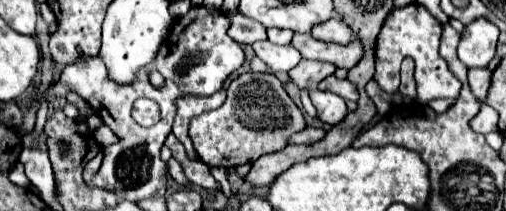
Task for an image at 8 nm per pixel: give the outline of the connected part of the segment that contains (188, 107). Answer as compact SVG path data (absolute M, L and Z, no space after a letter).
M219 91L215 95L209 95L209 97L197 97L197 95L185 95L185 97L179 97L175 101L175 107L177 107L177 113L175 113L175 123L173 123L173 133L177 135L177 139L185 145L187 149L187 157L189 159L197 159L197 153L193 149L193 143L187 135L187 129L189 129L189 121L191 117L195 115L201 115L205 111L211 111L211 109L217 109L227 97L227 91Z

